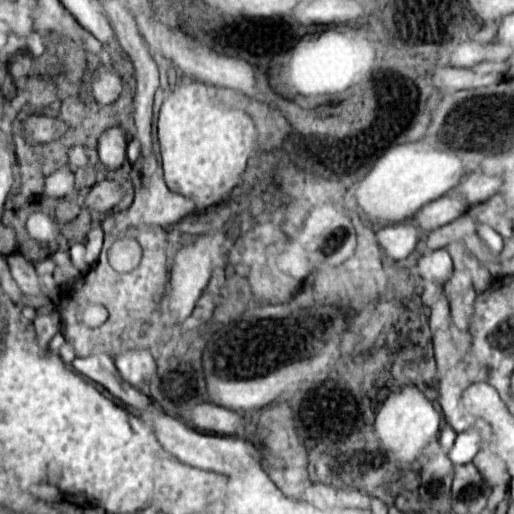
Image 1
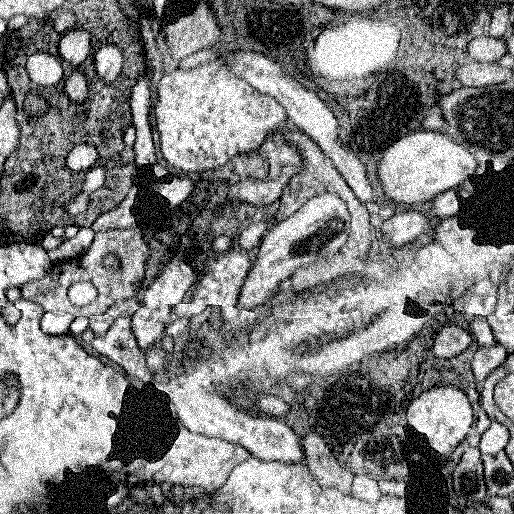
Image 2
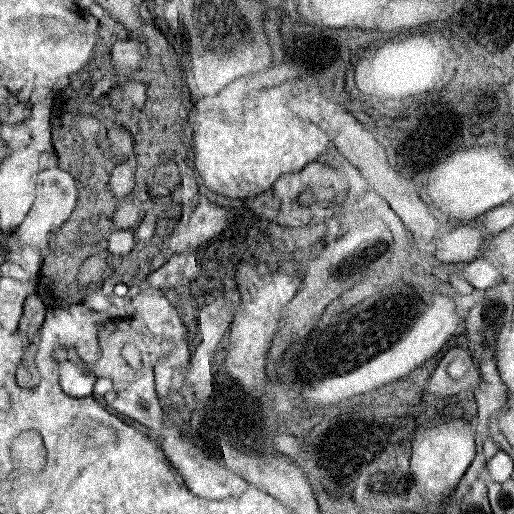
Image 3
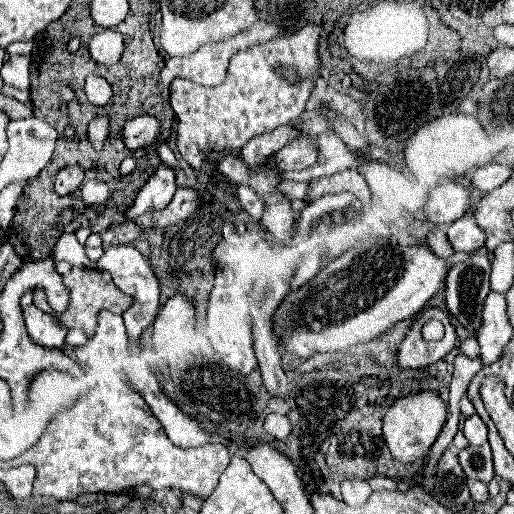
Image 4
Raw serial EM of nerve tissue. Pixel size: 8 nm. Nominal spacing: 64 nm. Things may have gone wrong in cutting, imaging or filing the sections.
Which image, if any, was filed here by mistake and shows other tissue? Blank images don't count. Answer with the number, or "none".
none

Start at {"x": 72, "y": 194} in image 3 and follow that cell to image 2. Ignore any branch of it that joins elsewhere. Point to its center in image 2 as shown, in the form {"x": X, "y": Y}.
{"x": 7, "y": 131}

